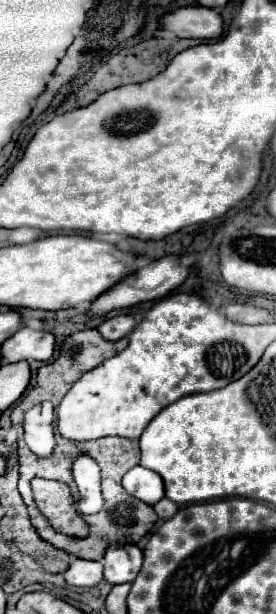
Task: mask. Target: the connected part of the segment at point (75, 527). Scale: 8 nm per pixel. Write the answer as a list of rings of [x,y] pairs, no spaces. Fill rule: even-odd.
[[[32,479],[32,489],[36,495],[36,505],[40,513],[50,521],[50,525],[64,535],[86,537],[88,525],[82,515],[76,511],[74,499],[70,497],[70,489],[66,483],[48,481],[48,479]]]

